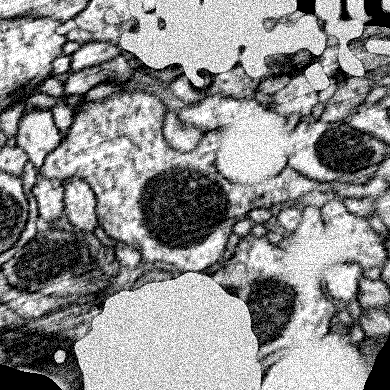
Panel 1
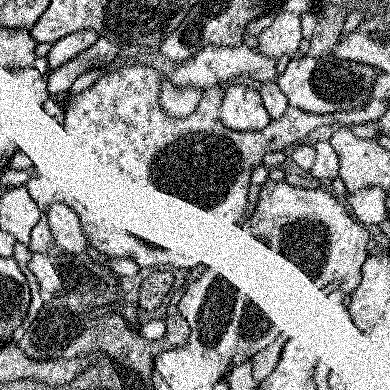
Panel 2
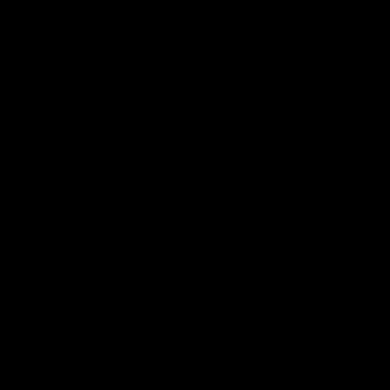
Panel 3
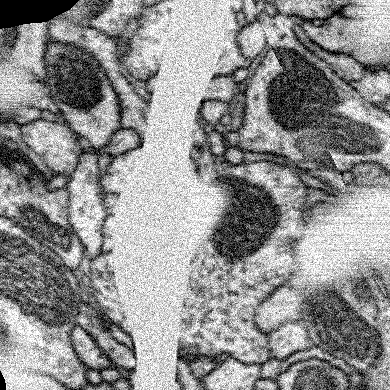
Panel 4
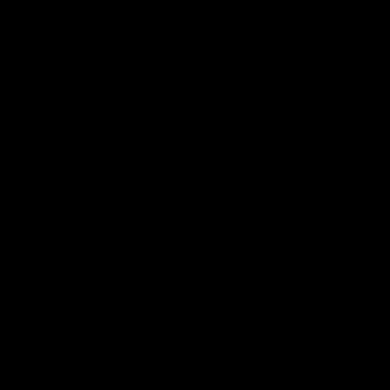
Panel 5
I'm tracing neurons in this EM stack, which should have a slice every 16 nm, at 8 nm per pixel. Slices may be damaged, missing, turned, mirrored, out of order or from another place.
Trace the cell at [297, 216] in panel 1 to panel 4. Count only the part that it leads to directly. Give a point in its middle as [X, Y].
[213, 110]

